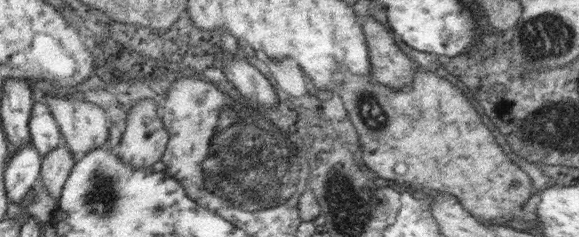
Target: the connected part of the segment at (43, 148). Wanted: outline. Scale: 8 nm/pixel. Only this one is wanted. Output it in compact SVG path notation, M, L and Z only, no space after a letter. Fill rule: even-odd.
M43 101L34 102L33 114L30 116L30 135L32 145L42 157L63 143L51 109Z

